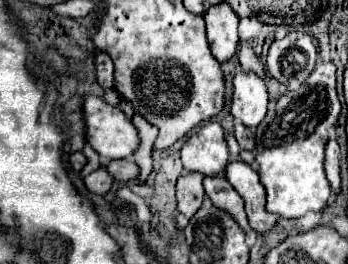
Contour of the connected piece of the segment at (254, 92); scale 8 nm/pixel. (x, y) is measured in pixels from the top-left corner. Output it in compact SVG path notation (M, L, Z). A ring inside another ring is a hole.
M238 70L232 84L232 116L248 128L256 128L266 116L268 106L268 92L264 80L254 72Z

